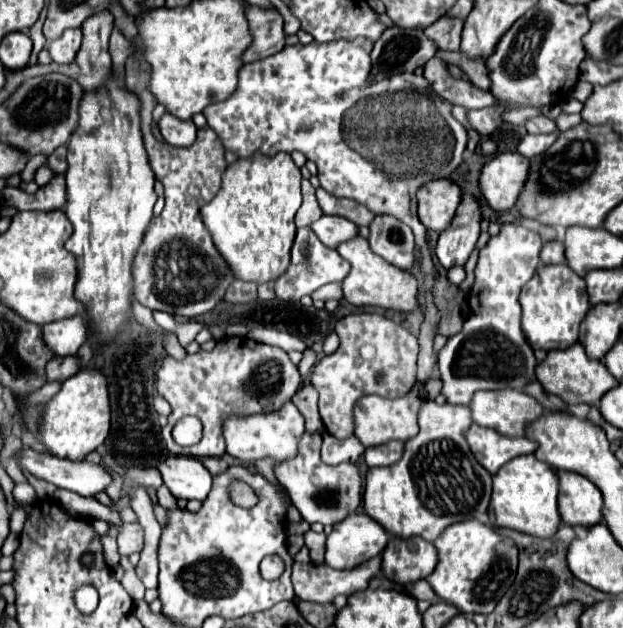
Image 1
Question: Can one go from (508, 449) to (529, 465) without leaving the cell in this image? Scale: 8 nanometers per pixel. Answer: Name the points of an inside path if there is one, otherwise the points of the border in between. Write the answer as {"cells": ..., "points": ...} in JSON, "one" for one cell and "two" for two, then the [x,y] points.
{"cells":"two","points":[[492,475],[495,475],[505,464],[507,464],[507,462],[510,462],[511,460],[518,458],[519,456],[534,454]]}

